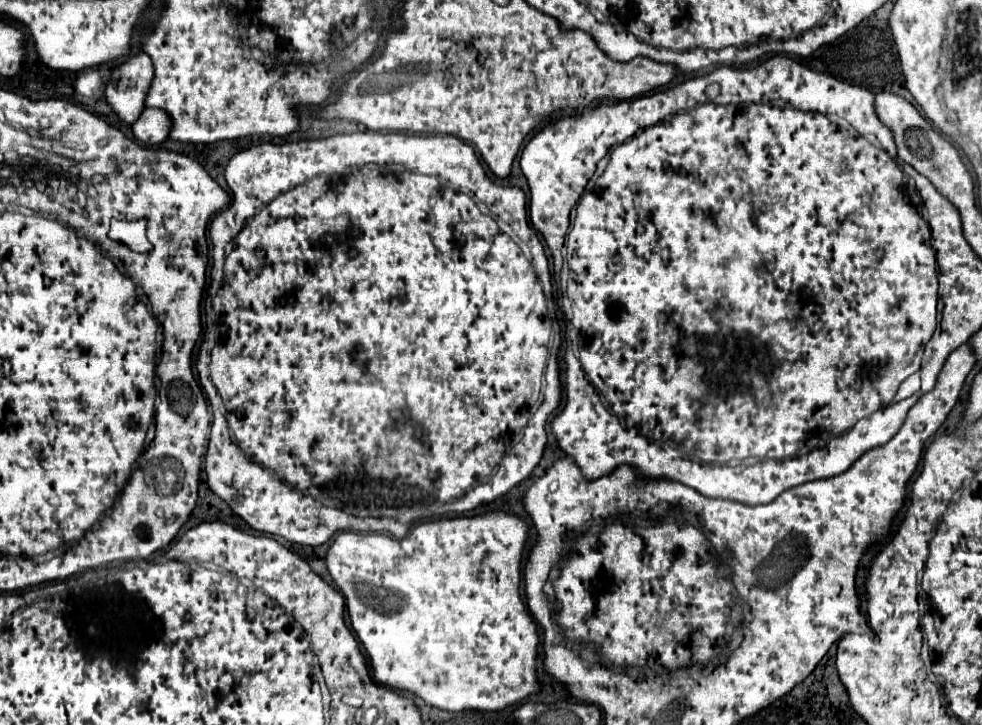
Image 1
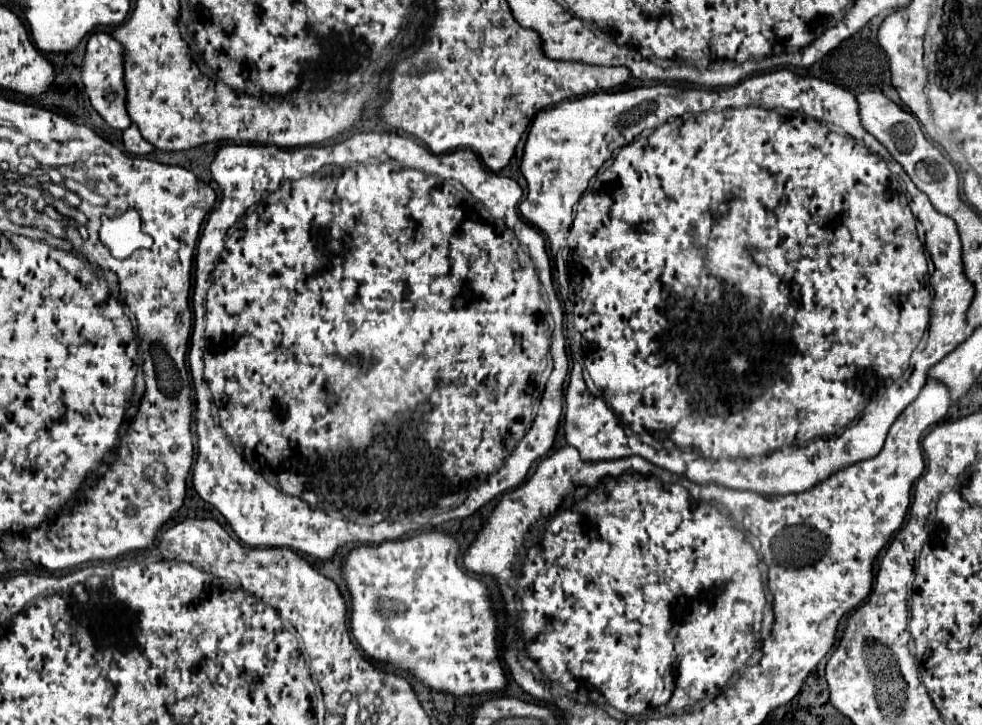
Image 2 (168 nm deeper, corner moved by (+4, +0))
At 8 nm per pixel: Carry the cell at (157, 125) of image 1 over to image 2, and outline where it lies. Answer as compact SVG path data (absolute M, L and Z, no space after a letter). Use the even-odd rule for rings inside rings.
M132 124L130 128L124 130L124 148L136 156L144 156L150 154L154 150L154 146L150 146L150 142L146 142L138 130L136 124Z

